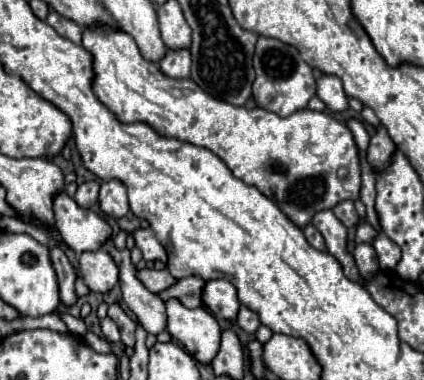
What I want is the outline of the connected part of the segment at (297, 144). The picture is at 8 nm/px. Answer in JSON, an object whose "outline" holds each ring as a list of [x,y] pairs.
{"outline":[[[109,25],[85,27],[81,45],[93,55],[95,95],[121,123],[135,123],[135,121],[147,123],[163,137],[173,137],[173,139],[209,149],[211,153],[215,153],[219,159],[227,163],[227,167],[233,171],[235,177],[243,179],[247,185],[257,187],[267,197],[271,191],[275,205],[297,227],[309,225],[317,211],[331,209],[339,201],[359,197],[361,167],[359,167],[357,145],[347,125],[335,121],[327,113],[301,109],[289,117],[279,117],[261,107],[245,109],[245,107],[235,107],[231,103],[225,103],[221,99],[213,99],[211,95],[201,91],[201,87],[197,87],[197,83],[193,83],[191,79],[171,79],[163,75],[157,63],[141,57],[139,47],[129,33],[113,29]]]}

